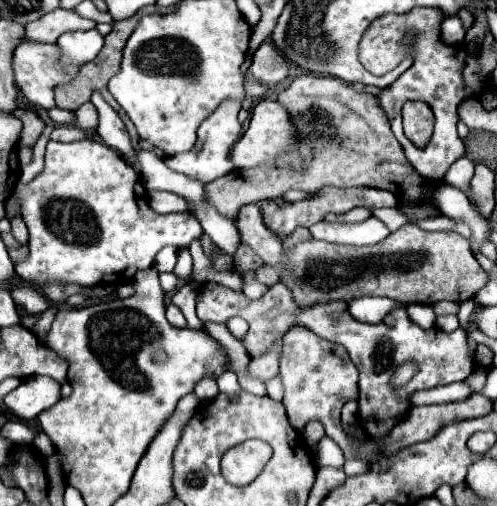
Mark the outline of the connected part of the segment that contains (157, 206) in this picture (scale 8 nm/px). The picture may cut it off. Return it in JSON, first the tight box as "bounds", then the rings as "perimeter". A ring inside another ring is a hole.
{"bounds":[148,190,188,214],"perimeter":[[[150,190],[148,194],[150,208],[156,210],[158,214],[170,214],[170,212],[188,212],[188,204],[172,194],[172,192],[160,192],[160,190]]]}

